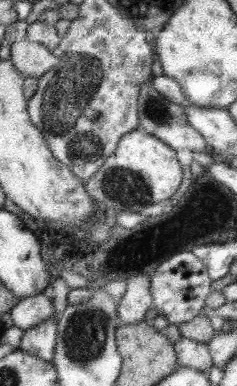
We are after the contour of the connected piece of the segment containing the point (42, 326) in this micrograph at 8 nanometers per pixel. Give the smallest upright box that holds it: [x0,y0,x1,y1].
[20,315,58,363]

